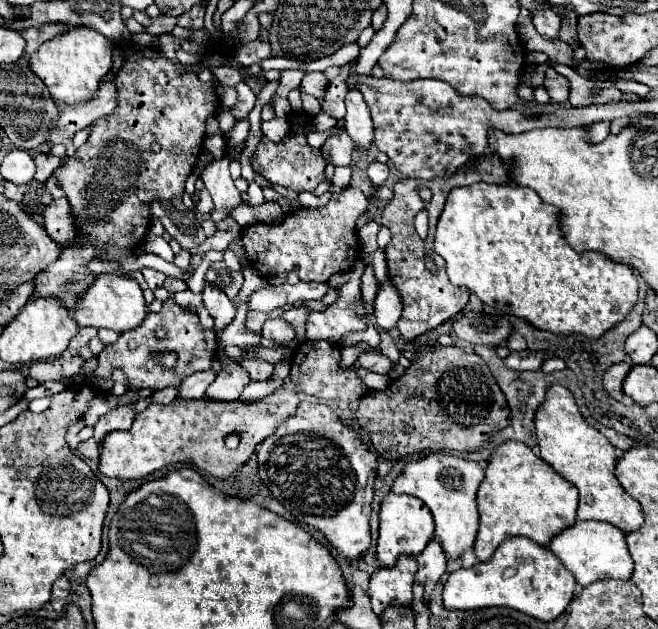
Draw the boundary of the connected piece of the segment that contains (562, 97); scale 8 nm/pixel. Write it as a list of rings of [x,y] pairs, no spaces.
[[[551,66],[545,74],[545,88],[549,90],[549,96],[553,102],[565,102],[569,98],[569,80],[561,74],[557,74]]]

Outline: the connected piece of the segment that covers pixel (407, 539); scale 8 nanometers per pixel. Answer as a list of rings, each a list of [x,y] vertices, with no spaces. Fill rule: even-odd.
[[[389,492],[381,502],[381,522],[377,542],[377,558],[383,562],[383,566],[391,568],[403,554],[405,556],[421,554],[431,538],[433,538],[433,516],[429,508],[415,496],[397,496]]]

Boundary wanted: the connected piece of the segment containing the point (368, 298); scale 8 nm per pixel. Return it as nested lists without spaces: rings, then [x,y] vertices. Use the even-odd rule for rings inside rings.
[[[367,266],[363,276],[361,276],[361,292],[363,292],[363,300],[367,304],[373,304],[375,302],[375,296],[379,292],[379,286],[377,286],[377,280],[375,280],[375,274],[373,274],[373,268]]]

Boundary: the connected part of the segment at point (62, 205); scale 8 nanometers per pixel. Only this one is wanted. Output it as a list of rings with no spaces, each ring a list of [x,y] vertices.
[[[67,198],[53,200],[43,212],[43,226],[57,244],[73,244],[77,240],[73,216]]]

